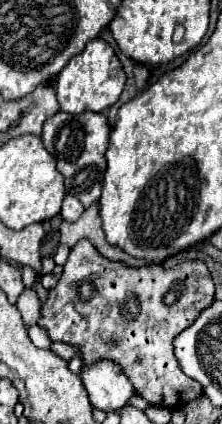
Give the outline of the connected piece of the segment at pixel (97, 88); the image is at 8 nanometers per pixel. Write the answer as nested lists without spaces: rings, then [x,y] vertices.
[[[96,38],[86,44],[82,54],[74,56],[70,64],[64,66],[64,70],[56,78],[56,96],[60,110],[68,114],[82,114],[82,112],[102,112],[104,108],[110,108],[118,102],[122,90],[126,84],[126,74],[122,70],[120,60],[116,58],[110,44]]]

